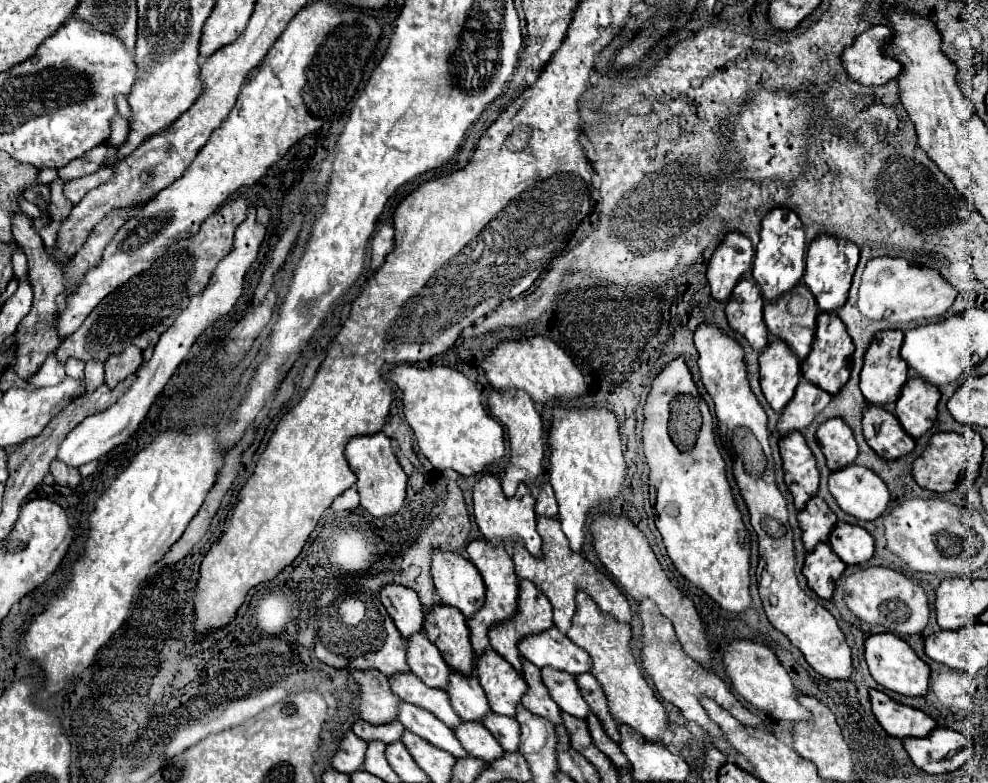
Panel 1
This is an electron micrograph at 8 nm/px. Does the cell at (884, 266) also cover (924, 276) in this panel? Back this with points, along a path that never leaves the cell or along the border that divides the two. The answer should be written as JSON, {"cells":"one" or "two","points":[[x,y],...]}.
{"cells":"one","points":[[897,268]]}

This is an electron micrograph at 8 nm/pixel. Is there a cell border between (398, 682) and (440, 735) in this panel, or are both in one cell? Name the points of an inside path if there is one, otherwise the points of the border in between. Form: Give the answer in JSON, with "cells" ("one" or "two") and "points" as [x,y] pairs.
{"cells":"two","points":[[401,700],[433,713],[442,723],[445,723],[453,730]]}

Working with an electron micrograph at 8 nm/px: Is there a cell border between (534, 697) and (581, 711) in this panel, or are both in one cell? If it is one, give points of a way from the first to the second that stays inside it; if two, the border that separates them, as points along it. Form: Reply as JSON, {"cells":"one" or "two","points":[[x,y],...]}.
{"cells":"two","points":[[540,669],[542,683],[546,686],[546,689],[548,690],[550,697],[557,703],[557,706],[561,709],[561,712]]}

